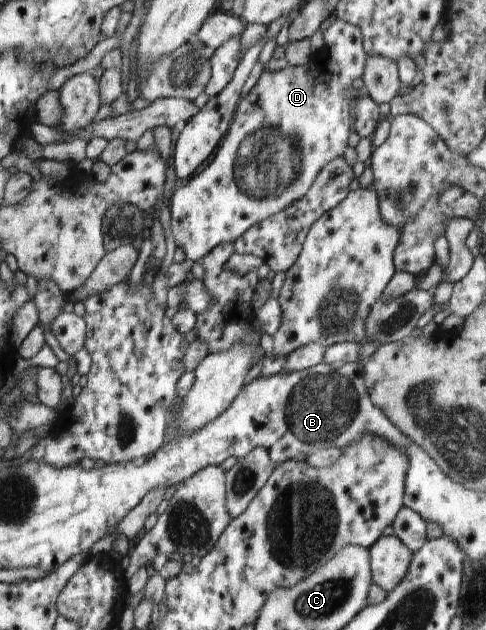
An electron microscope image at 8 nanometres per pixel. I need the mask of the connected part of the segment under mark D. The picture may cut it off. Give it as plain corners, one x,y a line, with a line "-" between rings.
336,19
324,31
323,47
318,52
311,54
310,60
304,65
287,65
286,68
281,68
280,70
270,70
264,66
262,67
261,71
257,74
258,79
256,83
253,84
252,89
245,96
243,102
241,102
236,112
236,118
232,120
231,128
228,134
224,136
224,140
221,142
213,161
202,169
201,172
198,172
197,176
193,176
191,180
188,180
187,184
175,190
171,196
170,204
168,205
171,216
171,232
173,233
173,238
175,238
176,246
181,248
185,253
185,260
190,262
201,261
208,252
215,250
221,243
228,243
229,241
239,239
254,224
279,214
284,208
299,200
307,192
315,177
320,174
323,166
331,163
333,159
341,157
341,154
347,148
347,138
349,138
349,132
351,132
351,104
349,104
349,100
343,98
343,92
351,86
351,82
355,78
363,76
366,64
367,56
363,47
363,33
361,29
344,20

